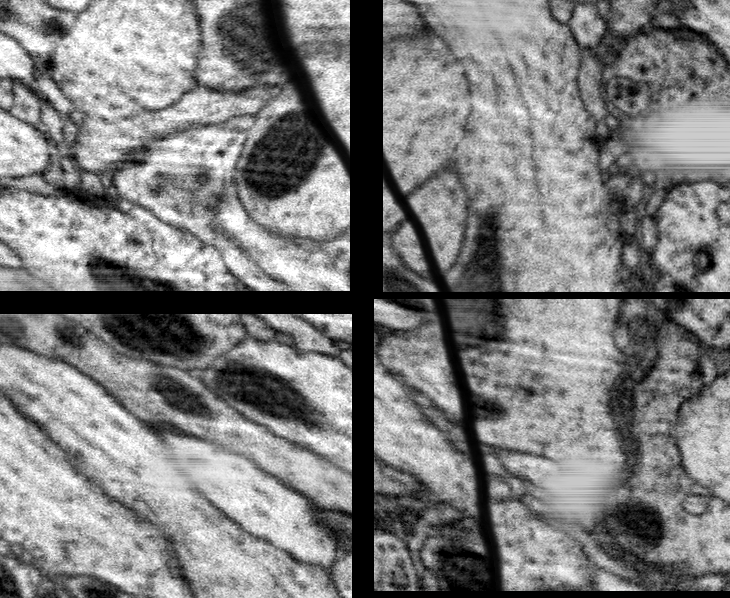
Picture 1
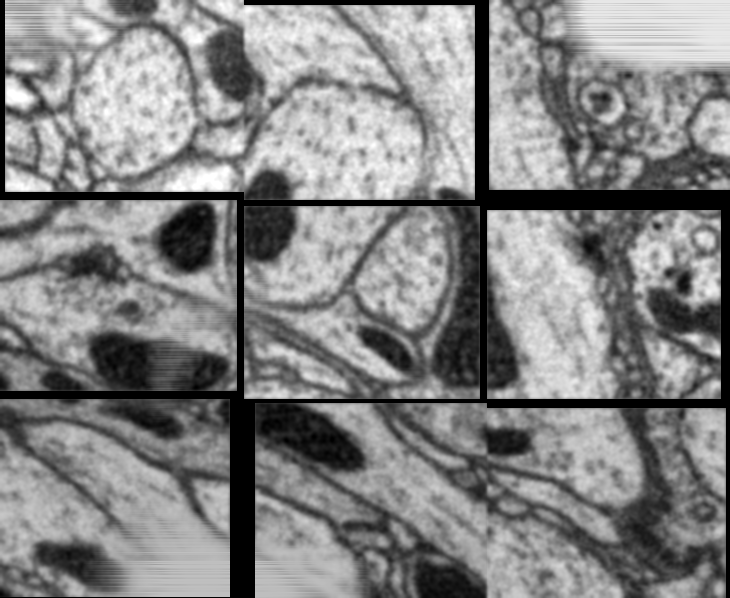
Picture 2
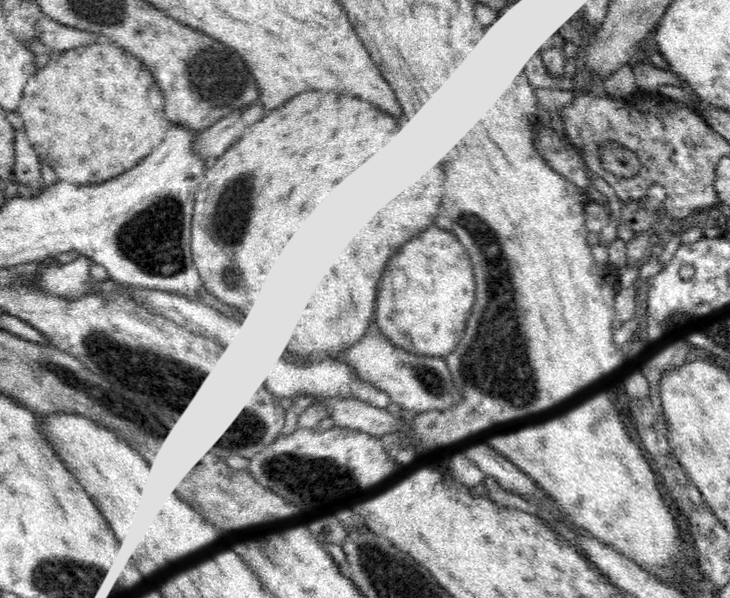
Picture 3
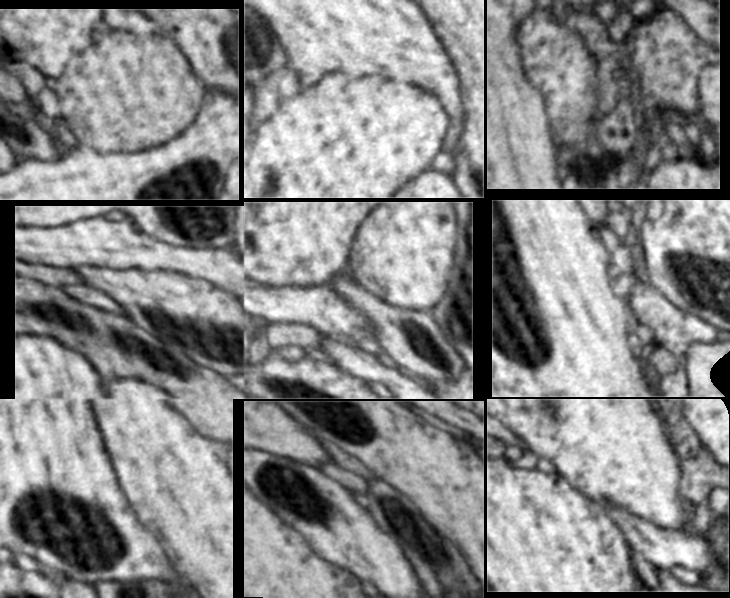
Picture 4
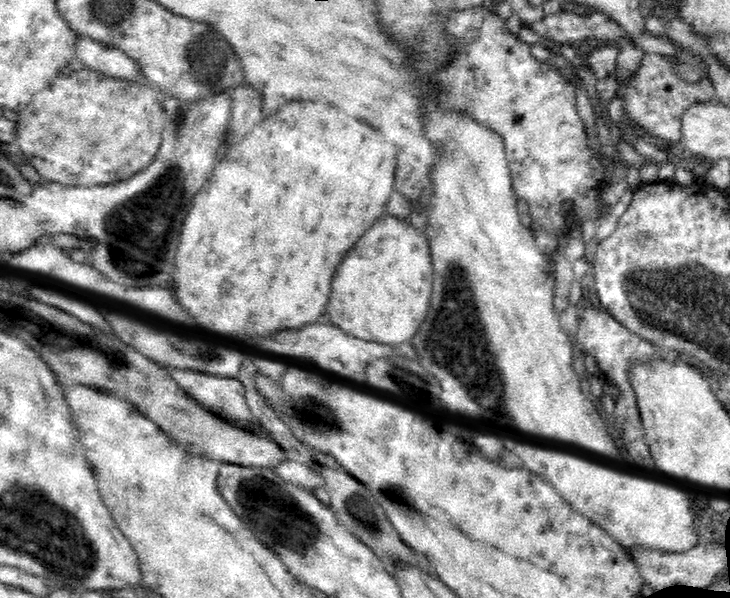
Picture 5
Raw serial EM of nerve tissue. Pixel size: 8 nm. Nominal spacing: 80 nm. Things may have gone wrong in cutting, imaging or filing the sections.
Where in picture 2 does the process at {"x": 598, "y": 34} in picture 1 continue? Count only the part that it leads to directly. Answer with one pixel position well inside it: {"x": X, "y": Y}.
{"x": 555, "y": 27}

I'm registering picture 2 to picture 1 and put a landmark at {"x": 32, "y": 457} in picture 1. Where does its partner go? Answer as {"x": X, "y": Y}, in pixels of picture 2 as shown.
{"x": 39, "y": 492}

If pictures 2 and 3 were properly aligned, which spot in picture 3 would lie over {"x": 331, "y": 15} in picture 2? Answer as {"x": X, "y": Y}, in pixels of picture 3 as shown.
{"x": 333, "y": 22}

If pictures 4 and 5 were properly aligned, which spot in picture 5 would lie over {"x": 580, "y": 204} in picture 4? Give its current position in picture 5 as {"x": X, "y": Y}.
{"x": 533, "y": 231}

